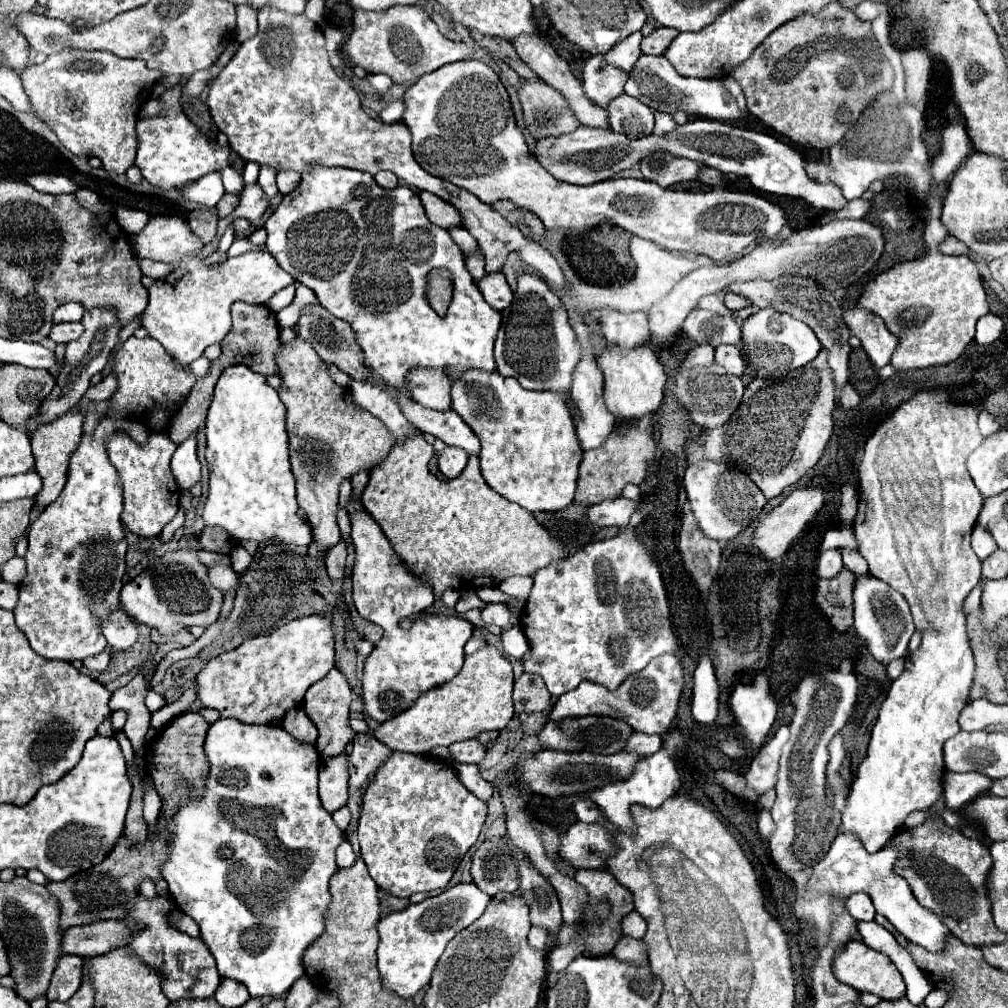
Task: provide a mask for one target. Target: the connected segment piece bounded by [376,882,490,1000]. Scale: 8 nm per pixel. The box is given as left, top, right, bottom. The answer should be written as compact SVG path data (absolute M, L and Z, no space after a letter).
M456 884L444 890L440 896L426 898L418 904L410 904L404 912L390 912L380 918L378 934L380 944L376 950L378 970L384 986L402 998L412 1000L414 994L430 984L430 976L436 968L440 954L446 944L466 926L482 916L490 896L484 894L476 884Z

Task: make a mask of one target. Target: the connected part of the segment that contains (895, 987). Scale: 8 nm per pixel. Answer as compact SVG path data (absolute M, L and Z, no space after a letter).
M862 940L848 942L848 946L844 946L844 950L840 950L840 954L836 954L836 962L832 962L832 970L834 970L836 978L840 978L840 982L844 982L848 986L856 986L856 990L860 990L860 992L876 994L884 1000L896 1000L906 994L904 980L902 980L898 968L892 964L892 960L888 956L868 948Z

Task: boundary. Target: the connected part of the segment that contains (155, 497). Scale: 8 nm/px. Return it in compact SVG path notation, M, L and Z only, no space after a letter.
M114 432L106 446L112 466L118 470L124 490L124 512L122 522L126 528L144 538L156 538L162 528L176 516L176 506L180 498L178 484L170 474L170 458L176 444L166 434L152 434L144 446L130 440L130 436Z

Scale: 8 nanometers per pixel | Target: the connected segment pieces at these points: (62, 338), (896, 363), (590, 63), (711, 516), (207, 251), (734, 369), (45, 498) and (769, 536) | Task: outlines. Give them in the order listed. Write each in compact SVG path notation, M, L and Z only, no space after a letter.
M72 322L72 324L58 324L58 326L52 326L52 332L50 332L50 338L56 342L56 344L68 344L68 342L74 342L76 338L80 338L80 334L84 332L84 326L80 322Z
M928 250L924 258L894 264L878 274L864 286L858 306L872 310L896 334L898 348L890 360L896 370L954 362L972 342L978 318L988 314L986 292L976 264L968 256L946 256L940 250Z
M602 54L590 56L582 70L584 92L600 108L606 108L608 102L612 102L612 98L618 98L624 92L626 80L628 74L624 74L624 70L608 66Z
M710 460L686 468L684 488L698 526L708 538L714 540L732 540L738 536L748 524L752 524L752 520L758 518L760 510L766 504L762 490L744 472Z
M258 182L246 184L240 194L240 204L236 206L236 210L226 218L219 219L214 240L202 248L204 256L210 256L216 251L228 225L237 218L246 218L246 220L250 220L252 226L262 228L262 216L264 216L266 208L268 208L268 196L260 188L260 184Z
M728 344L726 346L718 346L716 354L714 354L714 362L724 366L734 376L742 376L744 362L742 362L738 346L728 346Z
M70 410L64 416L56 418L56 422L44 424L38 428L38 432L32 434L30 442L32 442L32 454L36 456L36 474L40 474L44 488L40 490L40 494L36 494L36 508L46 508L48 504L52 504L58 494L62 492L64 484L66 484L66 470L68 470L68 458L72 454L72 450L76 450L76 444L80 442L82 436L82 414L80 410Z
M820 486L812 488L800 488L794 490L778 508L774 508L756 528L754 532L754 546L760 548L764 552L766 558L774 560L786 554L786 550L792 546L792 542L798 538L798 534L808 526L808 522L812 522L812 518L820 512L820 508L824 506L824 490Z

